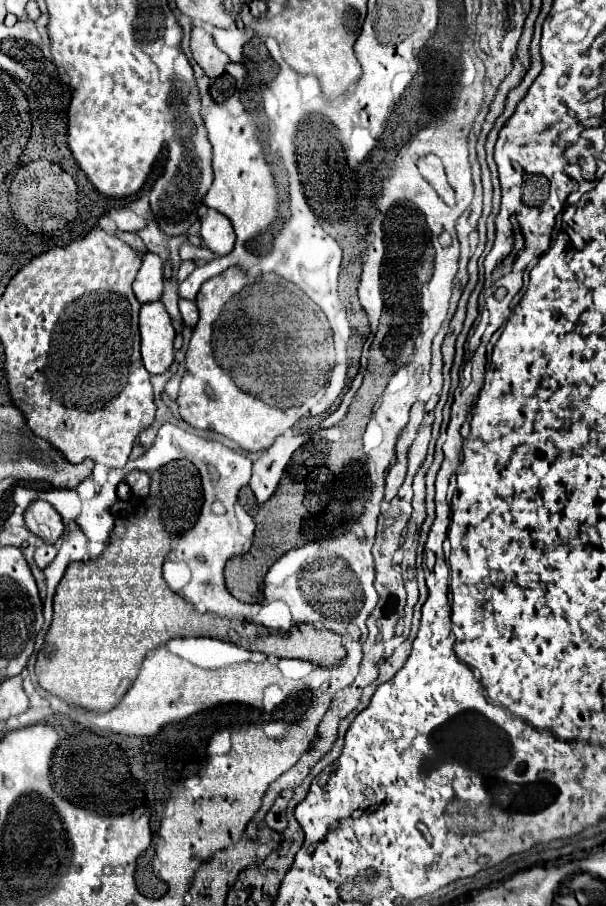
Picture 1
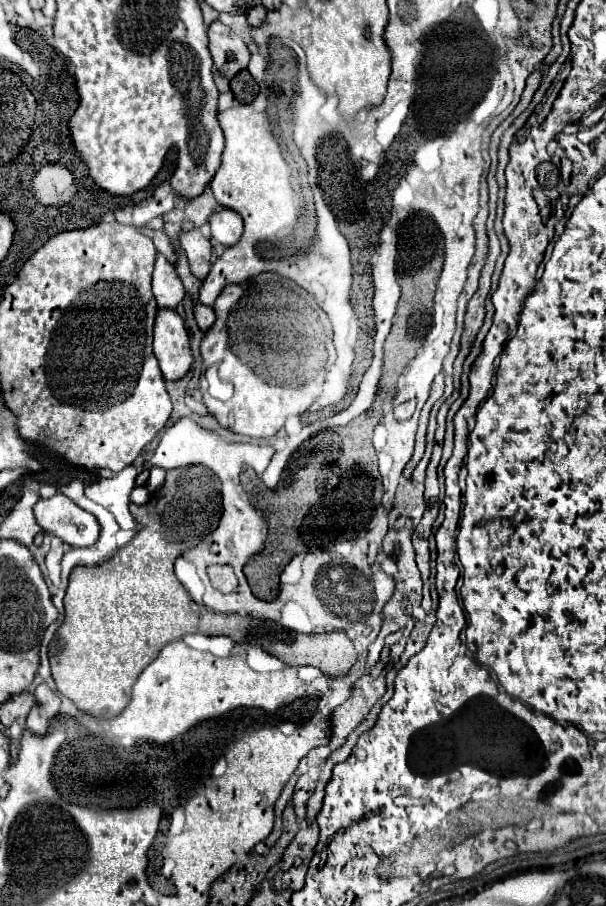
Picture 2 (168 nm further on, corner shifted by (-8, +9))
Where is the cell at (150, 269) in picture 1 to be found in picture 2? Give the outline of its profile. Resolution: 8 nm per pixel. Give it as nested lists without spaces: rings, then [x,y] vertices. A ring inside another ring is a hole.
[[[162,254],[156,256],[154,274],[152,274],[152,292],[160,308],[176,308],[186,296],[174,266]]]

